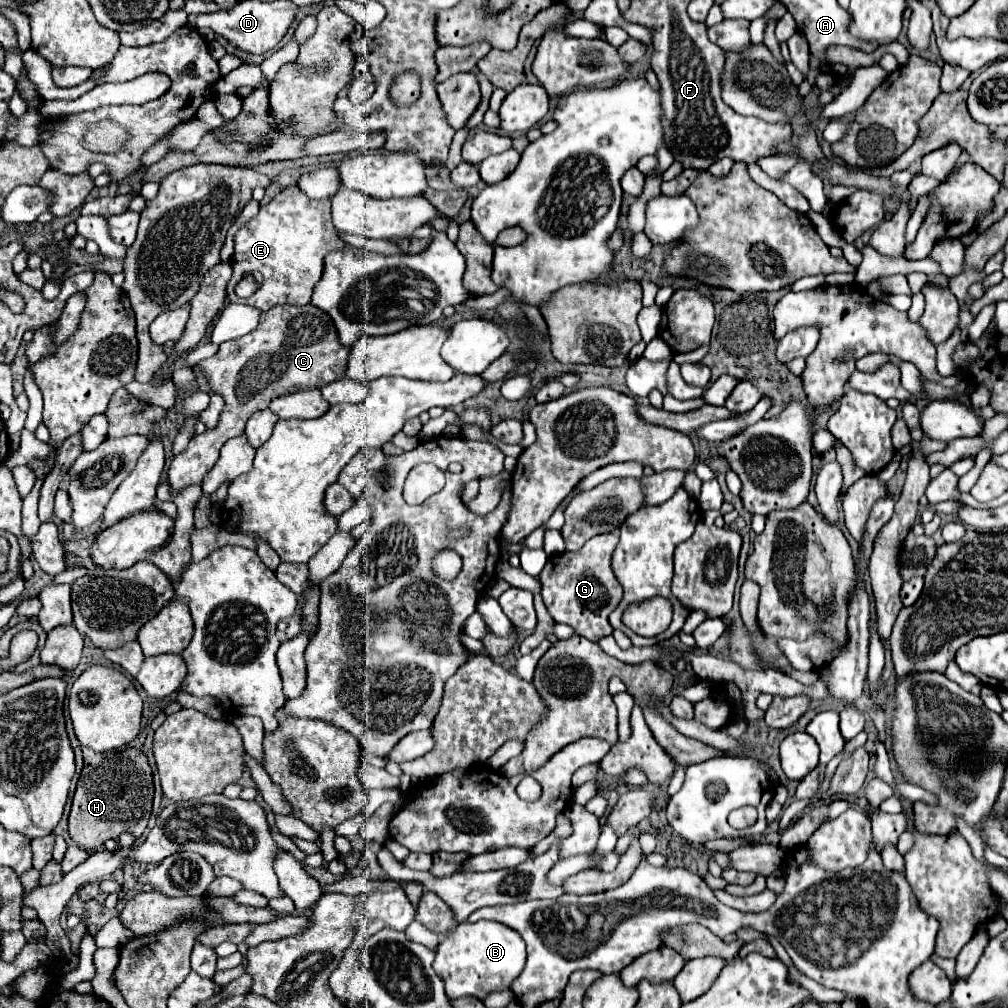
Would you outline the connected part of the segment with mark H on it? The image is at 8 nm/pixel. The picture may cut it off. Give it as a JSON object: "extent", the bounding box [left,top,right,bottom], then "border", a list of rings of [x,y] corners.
{"extent":[70,748,152,850],"border":[[[82,748],[84,770],[80,774],[78,788],[74,792],[74,802],[70,810],[70,838],[82,850],[102,850],[102,844],[112,838],[118,840],[122,832],[130,832],[140,838],[148,826],[152,812],[152,770],[148,758],[138,748],[124,748],[114,752],[94,752]]]}

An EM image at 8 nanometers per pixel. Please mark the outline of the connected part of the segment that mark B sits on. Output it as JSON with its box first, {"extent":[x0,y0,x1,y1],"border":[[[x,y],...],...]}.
{"extent":[434,920,526,1000],"border":[[[480,920],[460,922],[436,948],[434,970],[444,980],[448,998],[476,996],[484,1000],[490,992],[506,990],[520,976],[526,962],[526,944],[510,926]]]}

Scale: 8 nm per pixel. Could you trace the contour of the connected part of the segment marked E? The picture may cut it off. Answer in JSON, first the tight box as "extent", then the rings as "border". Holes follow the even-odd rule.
{"extent":[228,186,348,310],"border":[[[298,186],[284,188],[270,204],[260,206],[256,218],[244,224],[236,234],[236,252],[232,258],[234,274],[228,282],[228,300],[254,304],[270,310],[276,304],[304,306],[310,302],[314,286],[322,278],[324,258],[334,250],[348,246],[330,220],[330,200],[310,200]],[[246,272],[262,274],[260,288],[250,298],[238,298],[234,286]]]}

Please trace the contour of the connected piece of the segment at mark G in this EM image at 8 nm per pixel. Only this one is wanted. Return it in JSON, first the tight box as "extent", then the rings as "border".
{"extent":[540,532,624,642],"border":[[[618,532],[594,536],[578,552],[550,556],[540,574],[542,598],[552,618],[560,624],[572,626],[580,636],[592,638],[594,642],[598,642],[602,636],[612,634],[614,628],[610,626],[608,616],[620,604],[624,594],[612,572],[614,546],[618,546]]]}

